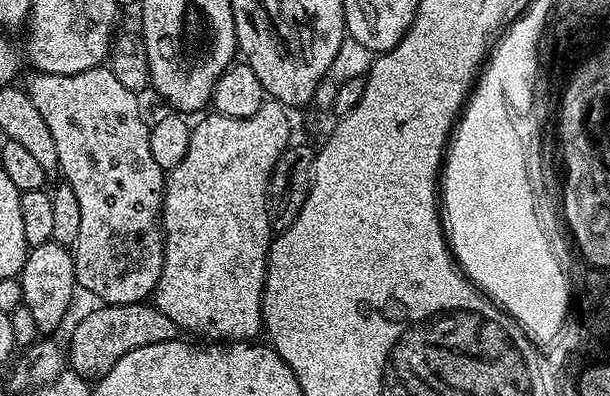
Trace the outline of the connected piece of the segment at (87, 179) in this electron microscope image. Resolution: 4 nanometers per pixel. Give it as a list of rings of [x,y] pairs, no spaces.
[[[104,65],[73,75],[32,73],[26,82],[26,90],[54,136],[54,145],[58,145],[59,174],[64,174],[63,182],[74,189],[82,209],[78,241],[71,248],[77,284],[97,295],[100,298],[97,300],[104,305],[145,302],[155,292],[162,277],[162,208],[166,173],[150,154],[149,124],[146,119],[144,123],[140,103],[136,100],[139,99],[137,92],[126,89],[126,85],[122,85],[122,81],[118,81],[112,70]]]

